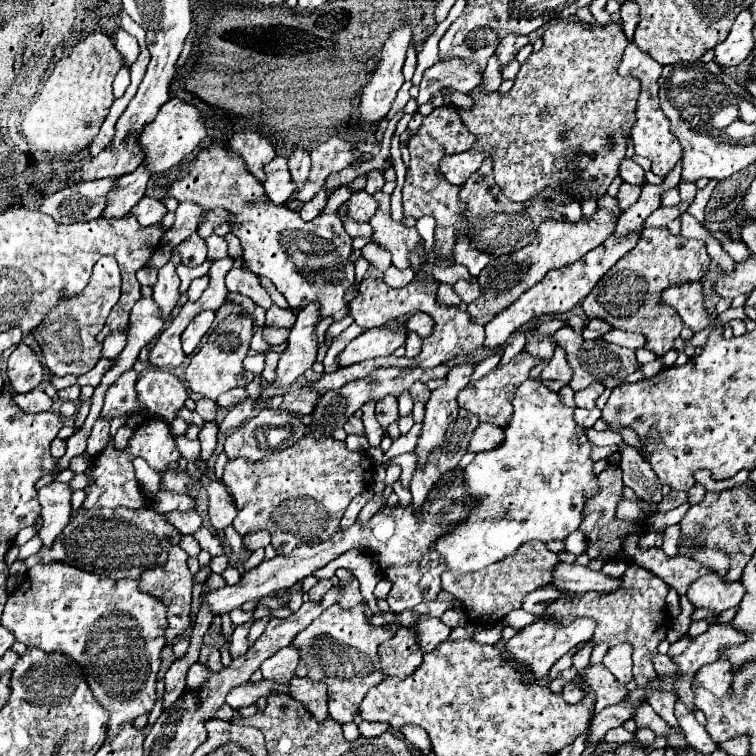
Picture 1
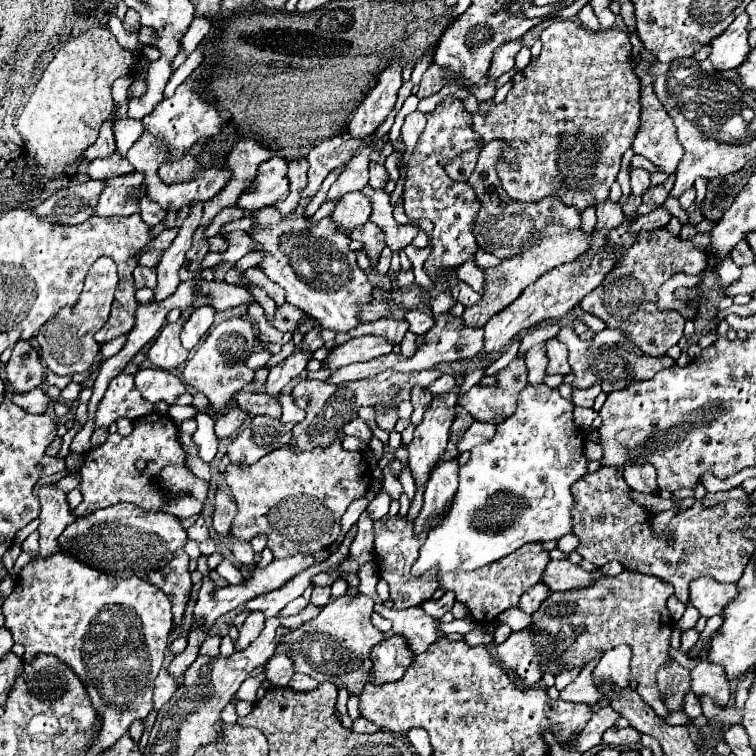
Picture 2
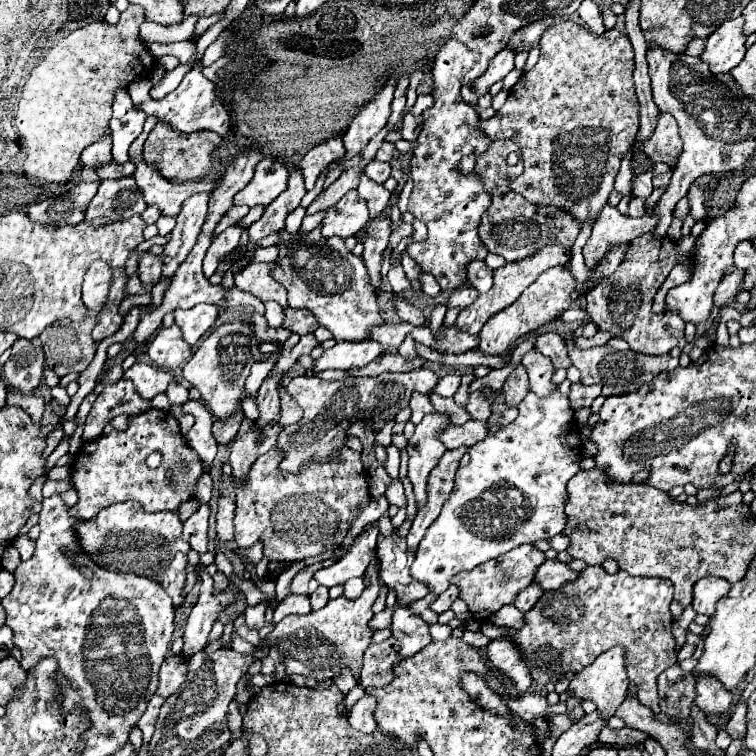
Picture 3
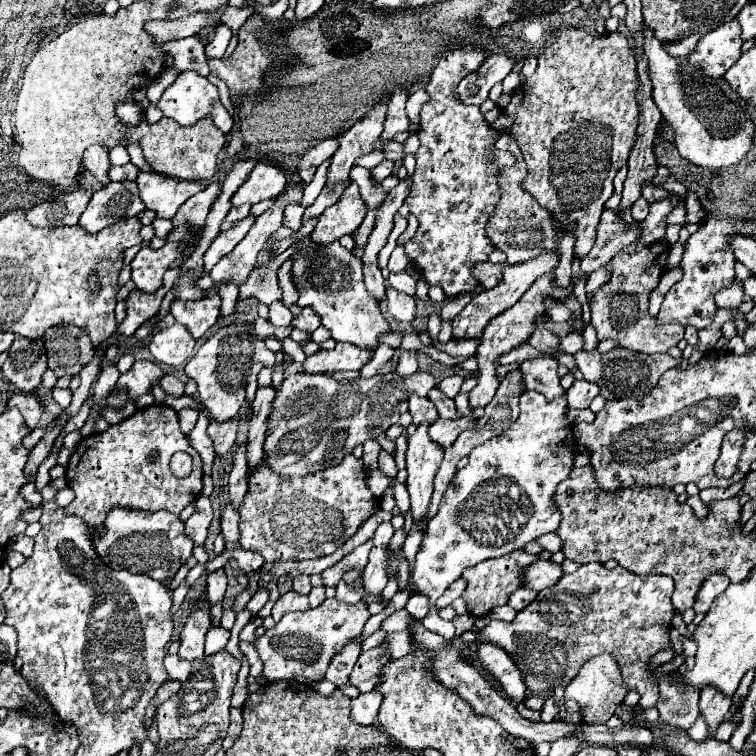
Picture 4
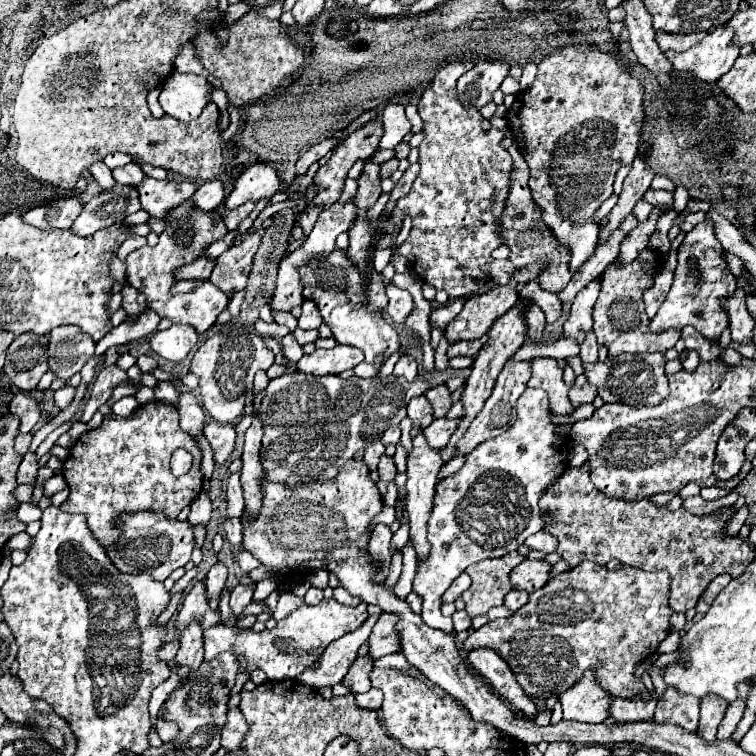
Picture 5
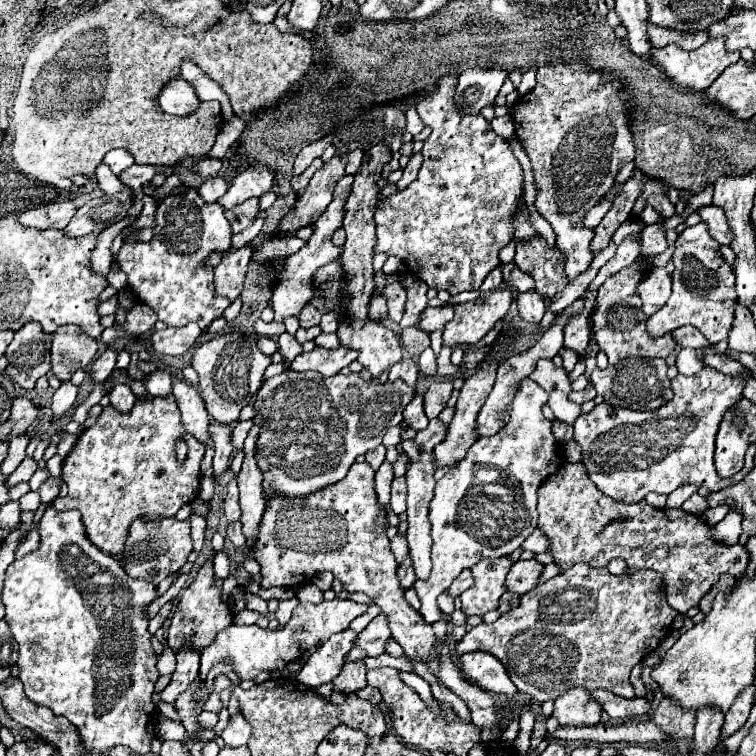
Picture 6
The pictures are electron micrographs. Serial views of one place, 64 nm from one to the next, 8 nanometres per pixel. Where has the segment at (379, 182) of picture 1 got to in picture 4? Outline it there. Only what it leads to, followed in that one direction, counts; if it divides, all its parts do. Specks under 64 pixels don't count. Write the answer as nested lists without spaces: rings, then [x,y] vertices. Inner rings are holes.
[[[384,160],[382,164],[378,164],[370,174],[378,180],[378,182],[382,182],[384,178],[388,178],[390,174],[392,174],[392,170],[394,170],[394,162],[390,162],[390,160]]]

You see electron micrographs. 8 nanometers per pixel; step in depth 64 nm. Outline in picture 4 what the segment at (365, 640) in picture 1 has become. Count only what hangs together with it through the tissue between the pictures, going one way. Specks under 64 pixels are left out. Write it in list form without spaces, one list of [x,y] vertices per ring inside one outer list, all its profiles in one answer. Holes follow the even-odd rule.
[[[384,522],[374,532],[374,546],[370,550],[370,560],[362,574],[364,591],[366,594],[381,594],[388,582],[388,542],[394,534],[394,528],[390,522]],[[336,598],[324,600],[318,608],[288,612],[274,628],[266,630],[266,634],[252,642],[264,664],[266,680],[292,680],[296,676],[322,680],[334,652],[350,638],[360,636],[368,618],[368,606],[362,600],[354,606],[348,606]]]

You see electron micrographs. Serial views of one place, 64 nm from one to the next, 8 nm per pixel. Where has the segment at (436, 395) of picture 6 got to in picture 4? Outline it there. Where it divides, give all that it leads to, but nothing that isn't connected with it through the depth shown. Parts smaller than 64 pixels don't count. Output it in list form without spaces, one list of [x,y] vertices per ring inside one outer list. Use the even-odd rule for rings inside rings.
[[[434,386],[430,392],[428,392],[428,398],[434,402],[434,406],[438,408],[438,414],[440,418],[458,418],[456,416],[456,406],[454,406],[454,400],[448,398],[438,386]]]

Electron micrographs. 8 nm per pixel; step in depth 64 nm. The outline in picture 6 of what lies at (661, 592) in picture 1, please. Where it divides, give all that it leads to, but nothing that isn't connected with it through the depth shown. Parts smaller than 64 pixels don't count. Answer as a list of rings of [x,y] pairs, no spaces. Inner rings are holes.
[[[576,564],[572,566],[570,570],[566,570],[564,574],[558,574],[554,578],[550,578],[548,582],[532,588],[530,592],[522,594],[520,598],[520,604],[512,610],[508,610],[506,614],[502,614],[496,622],[492,624],[480,624],[480,626],[474,626],[470,632],[466,632],[466,636],[462,640],[456,642],[456,654],[462,656],[466,652],[488,652],[492,656],[496,656],[504,668],[508,670],[508,676],[510,680],[516,684],[516,688],[522,692],[522,694],[528,694],[532,696],[532,702],[546,702],[546,700],[556,700],[558,696],[562,696],[566,690],[570,688],[586,688],[586,690],[594,690],[594,688],[604,688],[604,690],[610,690],[612,694],[616,696],[622,696],[622,698],[634,698],[634,688],[630,686],[630,670],[640,664],[644,658],[646,658],[646,652],[654,652],[660,644],[660,640],[668,634],[668,628],[672,626],[674,618],[678,616],[678,612],[674,608],[668,606],[666,598],[662,594],[658,594],[658,586],[662,584],[662,578],[660,574],[652,572],[652,570],[632,570],[628,578],[620,578],[620,576],[614,576],[608,572],[608,568],[590,568],[588,564]]]

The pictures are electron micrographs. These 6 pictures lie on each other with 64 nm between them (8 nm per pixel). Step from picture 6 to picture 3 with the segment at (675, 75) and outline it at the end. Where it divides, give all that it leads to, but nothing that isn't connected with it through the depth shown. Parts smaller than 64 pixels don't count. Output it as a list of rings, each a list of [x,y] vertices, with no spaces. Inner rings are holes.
[[[742,16],[728,20],[720,28],[716,28],[712,36],[706,38],[706,46],[700,60],[710,66],[712,74],[730,72],[736,64],[742,62],[746,54],[744,48],[746,36],[742,32],[742,24],[744,24]]]

